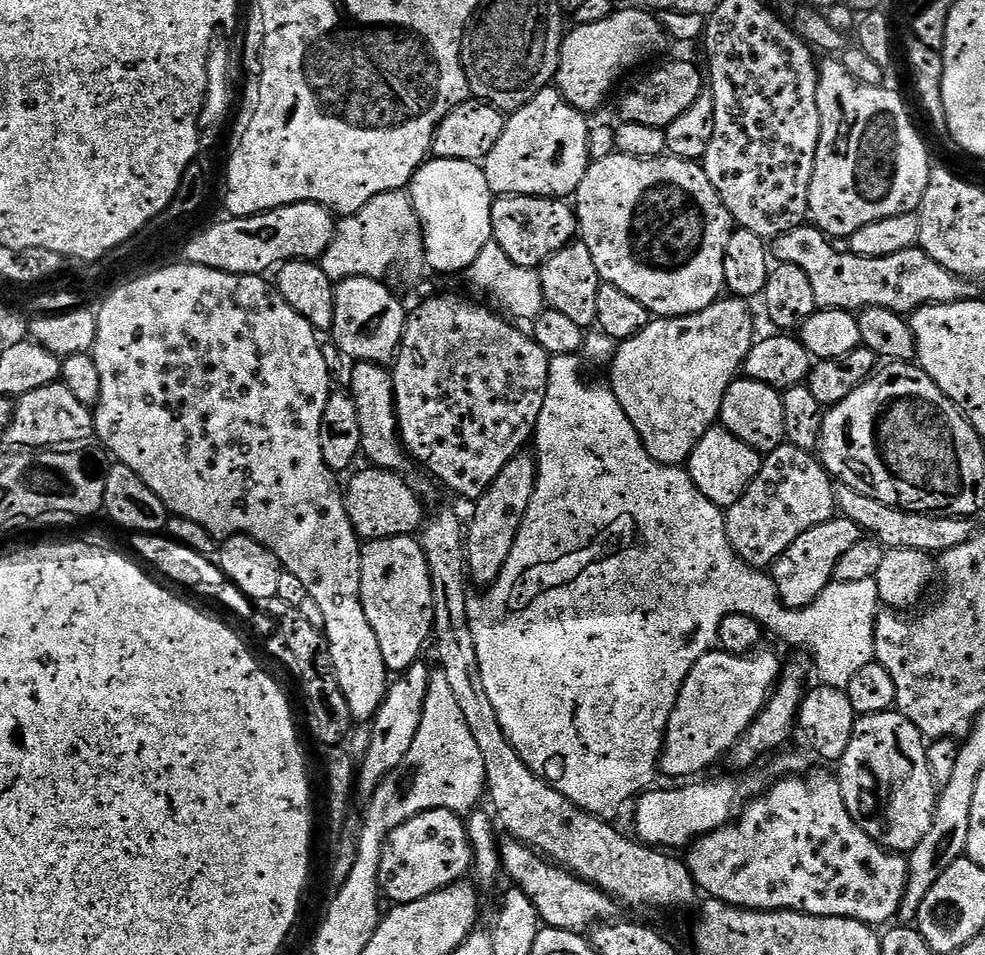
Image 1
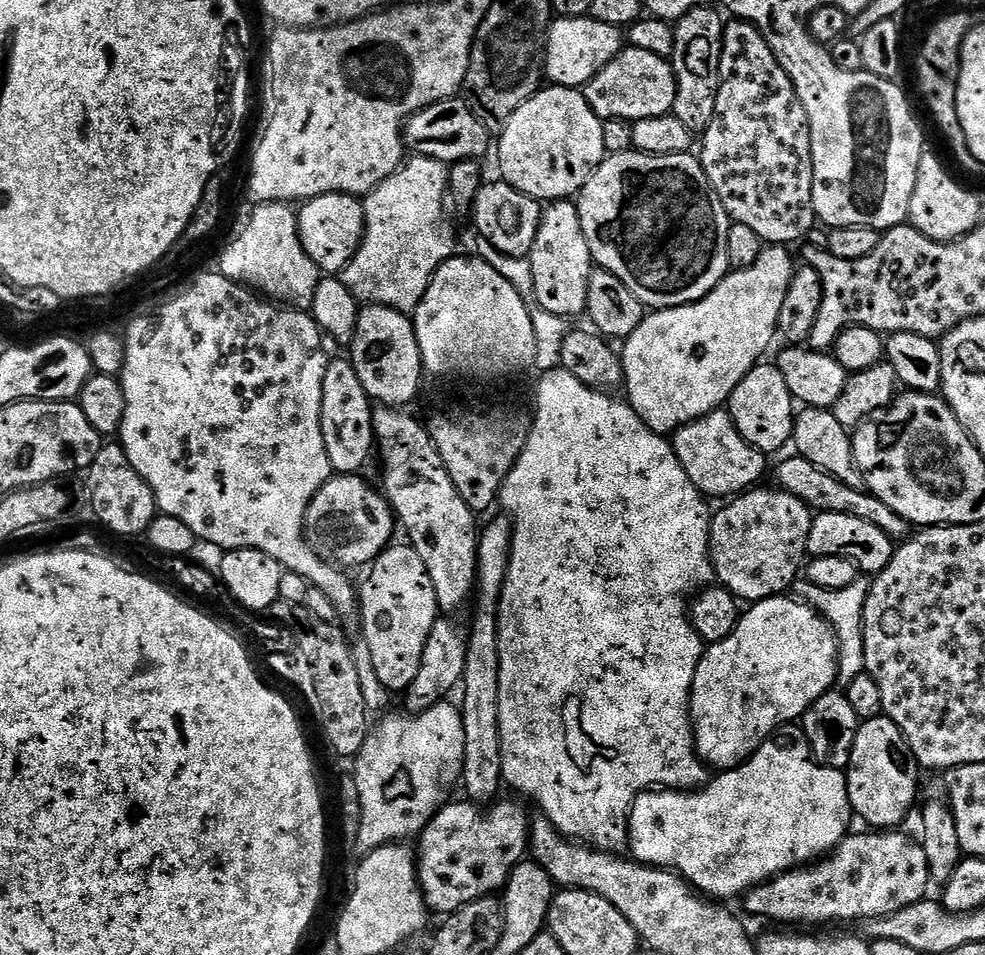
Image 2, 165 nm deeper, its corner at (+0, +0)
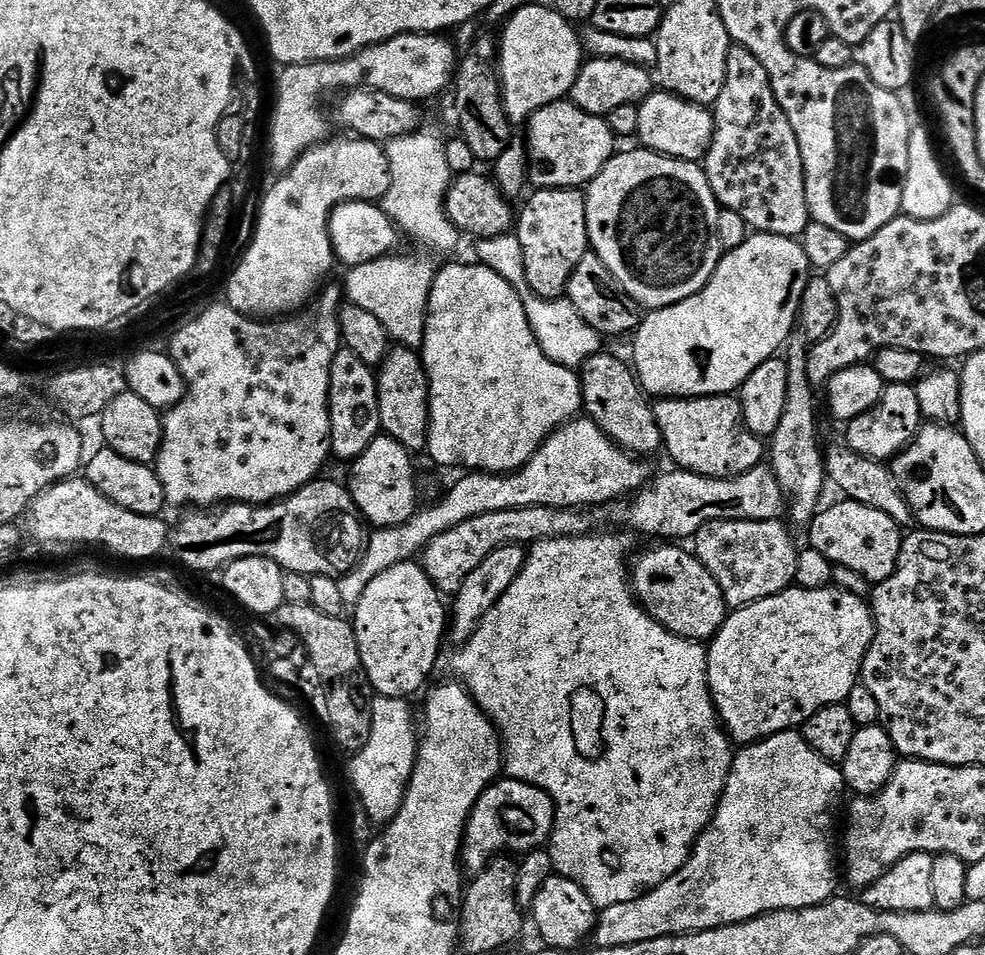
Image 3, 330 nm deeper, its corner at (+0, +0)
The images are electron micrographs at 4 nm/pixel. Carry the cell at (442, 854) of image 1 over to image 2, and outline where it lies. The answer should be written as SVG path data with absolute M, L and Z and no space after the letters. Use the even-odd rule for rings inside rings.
M512 800L505 804L496 802L491 805L492 813L488 813L488 810L482 811L481 805L463 803L445 803L418 836L418 875L424 889L424 903L431 911L433 908L439 914L456 912L478 898L499 893L508 883L510 873L525 859L530 848L530 816L524 813L522 805Z

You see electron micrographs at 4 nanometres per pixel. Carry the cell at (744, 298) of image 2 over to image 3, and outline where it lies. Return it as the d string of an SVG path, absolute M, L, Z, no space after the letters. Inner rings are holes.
M756 232L749 235L746 242L742 242L742 246L738 246L733 252L724 252L720 257L720 265L716 267L716 272L710 278L710 282L698 294L694 294L690 298L686 298L682 302L678 302L674 306L666 306L649 311L647 315L641 319L639 328L634 333L636 341L632 344L632 360L637 380L640 381L641 388L652 398L687 398L690 396L727 396L735 393L746 382L746 378L750 378L750 374L754 374L754 370L758 370L758 366L762 366L762 362L773 359L777 355L776 352L785 347L789 343L790 337L793 335L794 329L798 324L800 315L800 303L802 302L802 294L806 290L810 279L810 265L806 256L806 250L800 245L799 239L790 236L775 236L769 232Z

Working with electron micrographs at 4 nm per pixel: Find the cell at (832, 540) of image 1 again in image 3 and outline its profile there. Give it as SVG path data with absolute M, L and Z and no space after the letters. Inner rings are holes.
M847 498L839 502L841 504L832 504L828 509L825 507L817 511L807 529L807 543L818 550L818 554L826 554L832 565L854 570L870 582L890 578L890 574L894 574L900 553L901 525L896 524L890 514L874 510L874 506L862 506Z

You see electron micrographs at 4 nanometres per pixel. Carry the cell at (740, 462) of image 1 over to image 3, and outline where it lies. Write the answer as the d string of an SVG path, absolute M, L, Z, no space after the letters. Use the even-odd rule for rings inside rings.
M735 395L660 398L652 409L660 427L663 451L668 451L677 469L725 480L754 470L765 459L765 441L745 426L742 406Z

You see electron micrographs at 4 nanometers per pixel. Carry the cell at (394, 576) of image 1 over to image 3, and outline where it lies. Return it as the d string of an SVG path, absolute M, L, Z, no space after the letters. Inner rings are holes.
M419 563L399 564L398 566L390 566L390 570L378 574L378 578L374 578L374 582L370 582L370 586L366 586L366 590L362 590L362 598L357 602L354 609L354 627L356 629L356 641L358 642L358 650L362 658L362 666L368 675L368 681L372 683L373 693L377 696L392 696L396 700L412 698L412 695L423 686L428 680L428 675L436 668L436 659L440 656L440 643L446 640L446 604L444 606L442 593L432 585L432 580Z

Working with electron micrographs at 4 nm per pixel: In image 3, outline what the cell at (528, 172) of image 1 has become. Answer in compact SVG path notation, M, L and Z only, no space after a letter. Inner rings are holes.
M567 99L542 106L542 110L526 121L527 128L526 151L530 161L530 180L533 185L536 183L537 189L583 189L618 151L618 138L610 130L607 119L592 116Z

